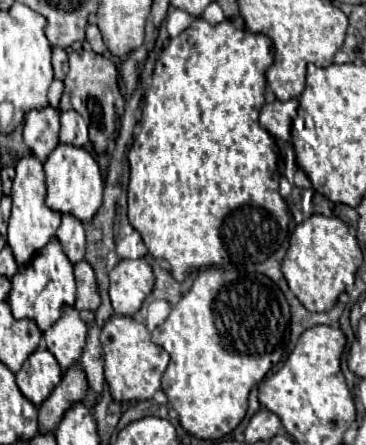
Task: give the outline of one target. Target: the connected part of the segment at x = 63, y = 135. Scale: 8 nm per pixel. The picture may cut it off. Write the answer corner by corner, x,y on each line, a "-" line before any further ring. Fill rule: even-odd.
69,110
69,112
61,114
59,140
65,144
73,144
73,146
87,146
89,144
87,122
83,120
83,116
79,112

